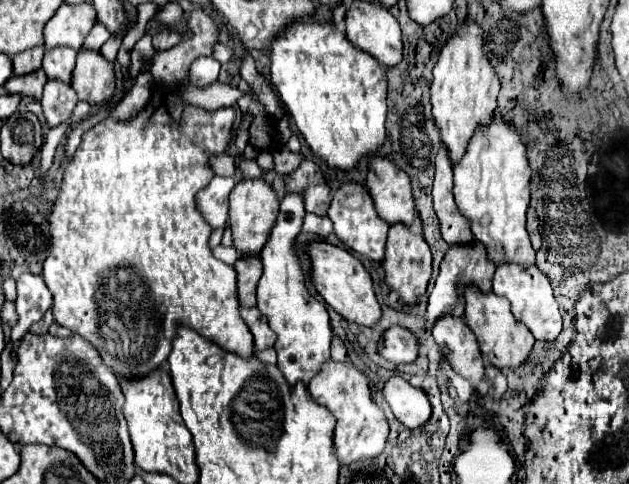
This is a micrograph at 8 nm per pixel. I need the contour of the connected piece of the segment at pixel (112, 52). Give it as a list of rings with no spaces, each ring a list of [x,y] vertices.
[[[119,35],[117,37],[113,37],[113,39],[109,39],[103,47],[101,47],[101,55],[103,57],[107,57],[109,61],[115,61],[115,57],[117,57],[117,51],[119,51],[119,47],[121,47],[121,43],[119,43],[121,39],[119,39]]]

